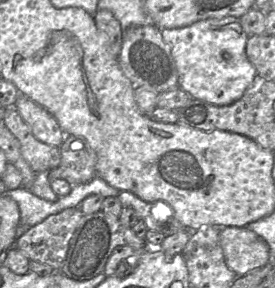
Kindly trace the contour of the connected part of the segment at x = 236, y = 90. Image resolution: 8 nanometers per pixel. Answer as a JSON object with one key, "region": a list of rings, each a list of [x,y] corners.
{"region":[[[239,18],[206,19],[189,26],[161,29],[175,62],[179,87],[192,98],[218,106],[239,100],[254,81],[257,71],[246,54],[248,35]]]}

